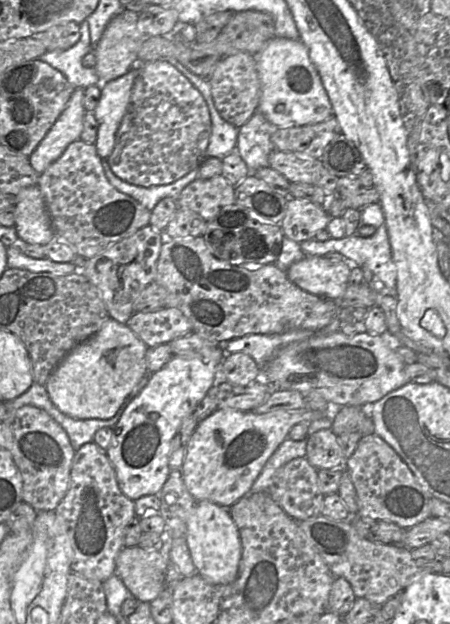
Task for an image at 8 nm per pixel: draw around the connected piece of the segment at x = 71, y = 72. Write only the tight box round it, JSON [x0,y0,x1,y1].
[38,19,101,88]

